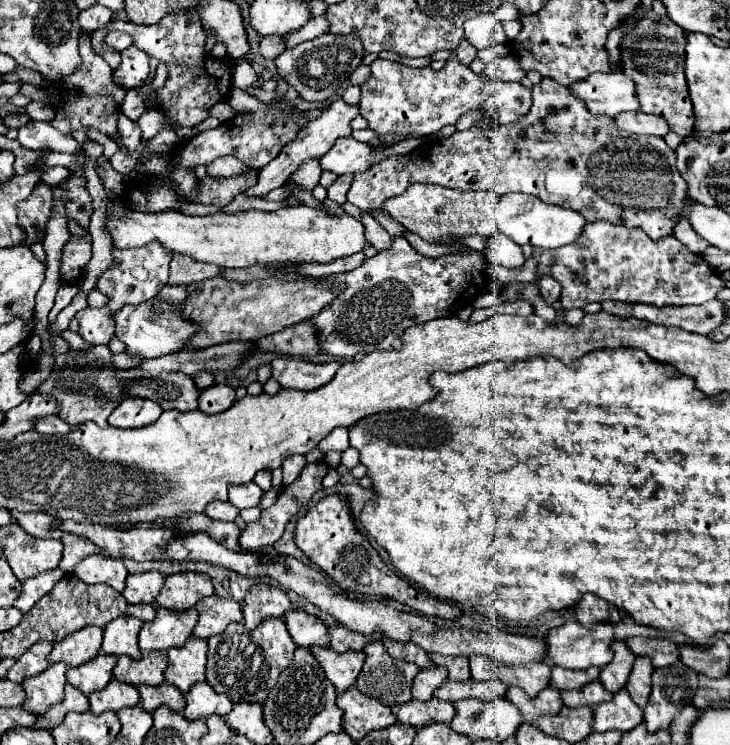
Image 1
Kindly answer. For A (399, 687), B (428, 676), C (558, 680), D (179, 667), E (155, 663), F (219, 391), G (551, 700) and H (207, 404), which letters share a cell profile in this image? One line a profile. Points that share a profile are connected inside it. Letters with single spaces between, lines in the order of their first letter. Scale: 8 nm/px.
A
B
C
D
E
F H
G

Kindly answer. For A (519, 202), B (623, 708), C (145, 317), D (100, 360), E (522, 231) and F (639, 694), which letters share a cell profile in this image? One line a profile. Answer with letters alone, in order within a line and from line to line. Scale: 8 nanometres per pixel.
A E
B
C
D
F

